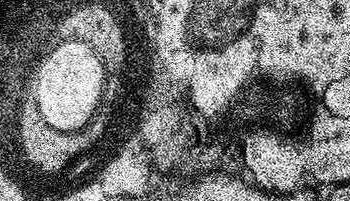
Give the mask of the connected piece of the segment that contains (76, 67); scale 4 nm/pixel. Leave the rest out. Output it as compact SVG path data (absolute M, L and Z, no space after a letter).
M66 44L57 52L52 52L43 68L40 68L39 89L36 90L37 109L41 118L55 130L63 132L80 132L92 123L95 112L104 103L104 70L101 58L89 47L82 44Z

